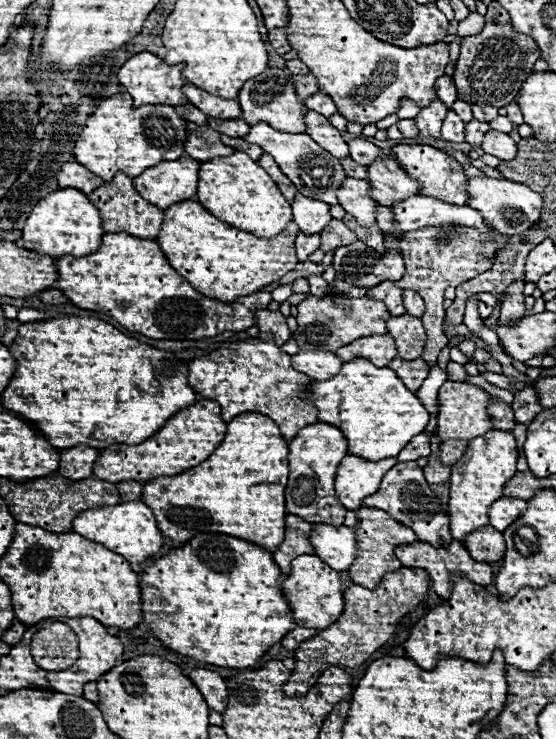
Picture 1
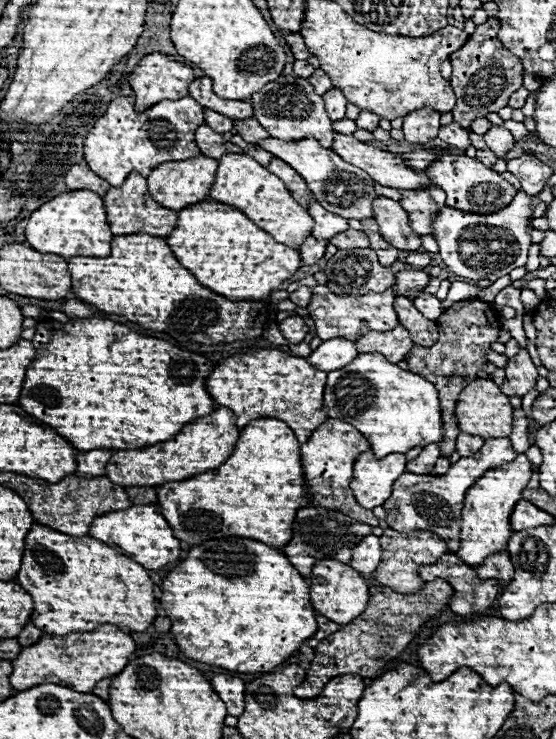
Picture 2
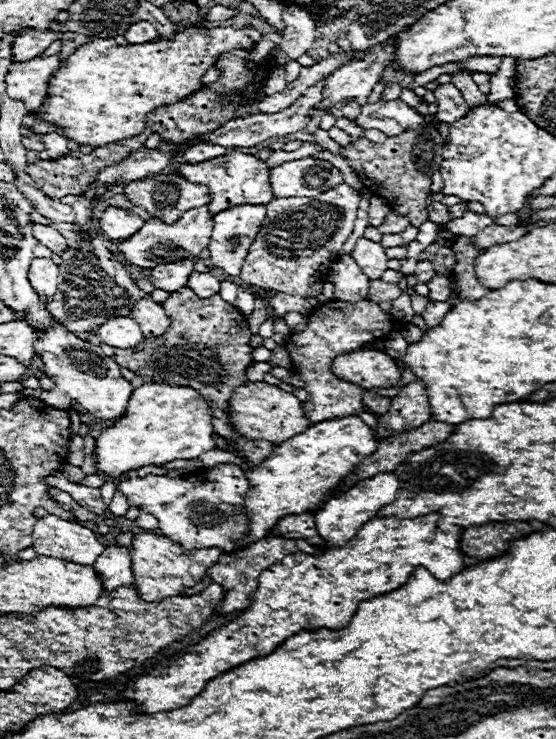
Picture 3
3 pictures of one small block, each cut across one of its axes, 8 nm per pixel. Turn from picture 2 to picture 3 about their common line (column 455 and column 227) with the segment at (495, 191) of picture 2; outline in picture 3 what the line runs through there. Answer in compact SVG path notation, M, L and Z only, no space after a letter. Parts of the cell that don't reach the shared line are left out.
M232 150L226 156L200 162L200 164L182 164L178 172L188 178L190 182L206 184L212 194L210 212L218 214L226 208L240 206L240 204L268 204L274 200L274 192L270 186L270 168L264 160L258 160L252 154L242 154L238 150Z

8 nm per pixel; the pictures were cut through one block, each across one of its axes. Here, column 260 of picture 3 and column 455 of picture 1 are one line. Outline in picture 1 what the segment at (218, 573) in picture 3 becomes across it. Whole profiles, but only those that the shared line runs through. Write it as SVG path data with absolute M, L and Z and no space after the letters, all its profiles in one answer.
M452 540L448 548L434 548L426 542L416 542L412 546L396 546L394 548L398 560L408 566L408 568L424 568L432 580L432 588L438 596L442 598L448 598L450 596L450 574L458 572L458 574L464 574L468 576L474 584L480 584L480 586L490 586L492 582L492 568L486 564L486 562L476 562L470 558L468 550L464 548L462 542L456 542Z

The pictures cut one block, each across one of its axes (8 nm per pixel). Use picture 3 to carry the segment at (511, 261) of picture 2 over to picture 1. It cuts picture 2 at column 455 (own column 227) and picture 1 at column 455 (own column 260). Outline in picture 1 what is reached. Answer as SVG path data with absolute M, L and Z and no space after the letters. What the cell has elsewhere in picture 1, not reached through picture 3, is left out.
M416 194L416 198L406 198L404 202L398 202L392 208L392 214L394 214L394 228L398 234L418 230L424 226L452 226L452 224L496 232L494 228L486 226L482 216L470 206L448 206L446 202L420 194Z

